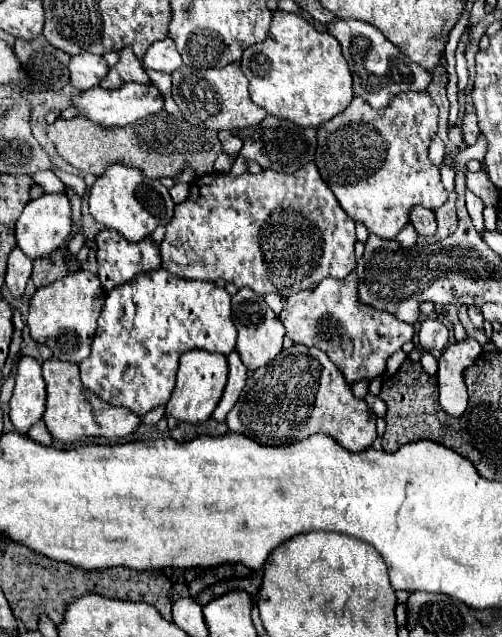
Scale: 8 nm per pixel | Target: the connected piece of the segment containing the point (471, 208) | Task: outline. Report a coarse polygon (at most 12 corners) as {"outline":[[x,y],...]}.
{"outline":[[466,190],[466,208],[478,234],[484,232],[484,204]]}

